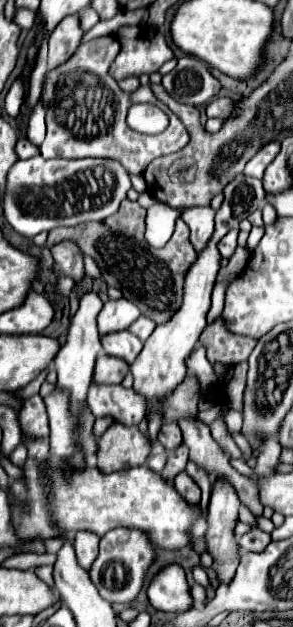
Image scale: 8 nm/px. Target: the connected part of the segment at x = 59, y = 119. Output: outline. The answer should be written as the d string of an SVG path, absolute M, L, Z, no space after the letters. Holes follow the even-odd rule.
M103 35L81 43L77 53L61 67L51 71L45 81L45 109L47 109L47 137L41 145L45 159L83 159L83 157L105 157L119 161L131 175L141 175L145 167L163 155L181 151L189 143L189 133L181 125L175 113L169 113L165 105L153 95L151 87L139 87L133 93L119 89L117 81L109 75L111 61L119 53L119 41L111 35ZM135 103L157 105L169 117L169 127L159 135L141 135L125 123L127 109Z

